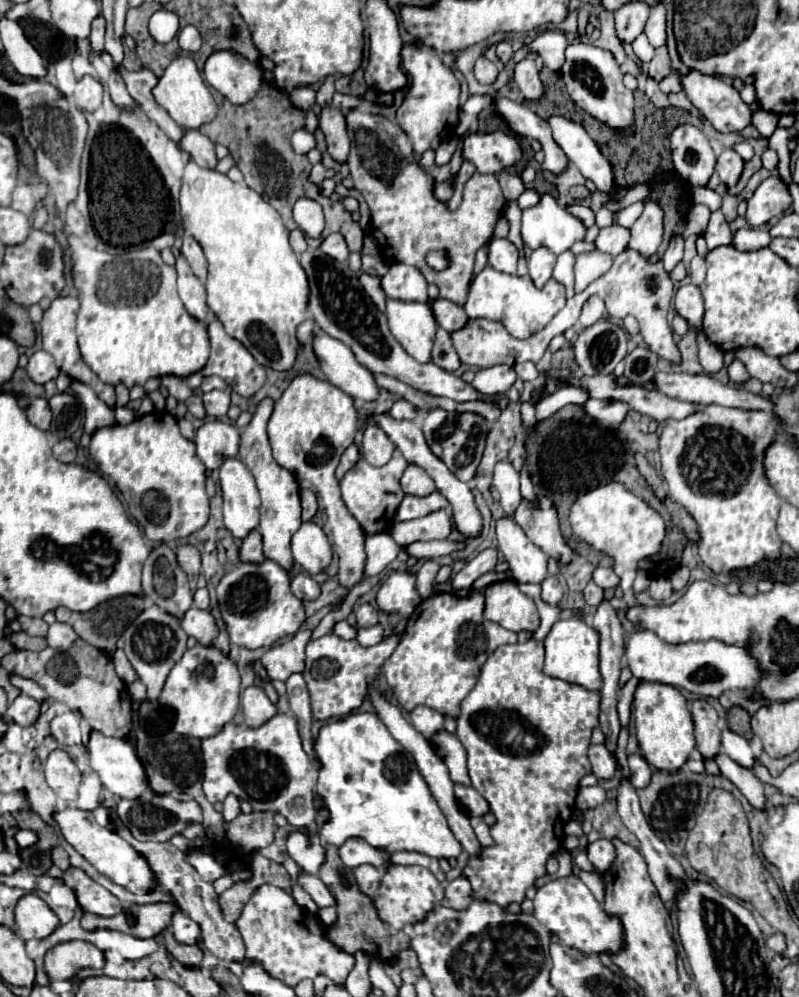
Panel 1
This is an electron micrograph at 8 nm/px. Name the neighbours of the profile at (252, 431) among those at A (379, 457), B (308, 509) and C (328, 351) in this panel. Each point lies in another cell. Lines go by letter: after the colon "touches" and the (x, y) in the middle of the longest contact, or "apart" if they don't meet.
A: apart
B: touches (300, 505)
C: apart

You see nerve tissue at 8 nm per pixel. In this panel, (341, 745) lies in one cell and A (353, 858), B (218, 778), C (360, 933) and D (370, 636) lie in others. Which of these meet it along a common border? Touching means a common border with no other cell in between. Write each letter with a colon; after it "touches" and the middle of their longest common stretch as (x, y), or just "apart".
A: touches (367, 842)
B: touches (314, 788)
C: touches (332, 845)
D: apart

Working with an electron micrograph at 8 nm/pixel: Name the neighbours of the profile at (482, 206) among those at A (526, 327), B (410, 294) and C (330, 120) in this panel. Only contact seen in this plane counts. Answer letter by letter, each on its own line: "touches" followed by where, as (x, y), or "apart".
A: touches (467, 293)
B: touches (416, 269)
C: touches (350, 143)

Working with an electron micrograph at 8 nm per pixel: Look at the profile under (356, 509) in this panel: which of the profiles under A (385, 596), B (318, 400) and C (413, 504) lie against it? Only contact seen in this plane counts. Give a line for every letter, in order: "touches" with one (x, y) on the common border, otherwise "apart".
A: apart
B: touches (349, 511)
C: touches (397, 508)

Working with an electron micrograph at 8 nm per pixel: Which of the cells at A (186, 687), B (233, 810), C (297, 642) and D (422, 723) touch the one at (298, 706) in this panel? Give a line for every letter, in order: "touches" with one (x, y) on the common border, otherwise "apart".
A: apart
B: apart
C: touches (291, 674)
D: apart

